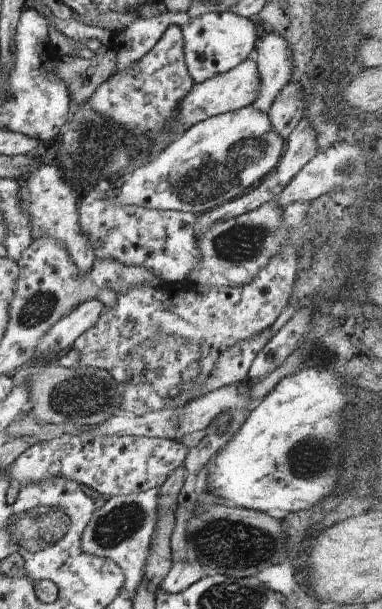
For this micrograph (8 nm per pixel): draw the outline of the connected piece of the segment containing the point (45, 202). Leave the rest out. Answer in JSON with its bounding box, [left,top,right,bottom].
[18,164,94,276]

